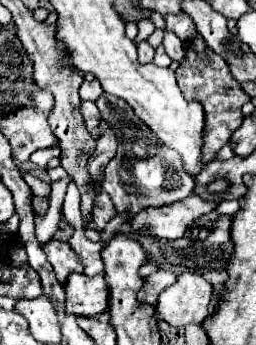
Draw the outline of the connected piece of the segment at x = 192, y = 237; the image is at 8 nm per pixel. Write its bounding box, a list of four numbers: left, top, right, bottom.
[161,210,233,272]

